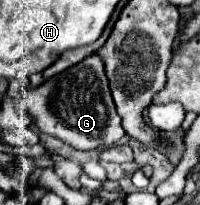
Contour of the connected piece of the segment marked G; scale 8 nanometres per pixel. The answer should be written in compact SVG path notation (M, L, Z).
M96 54L84 58L76 66L60 72L40 86L24 90L22 102L26 104L40 132L56 136L76 150L100 150L102 146L116 144L118 138L124 138L126 134L112 102L104 64Z

